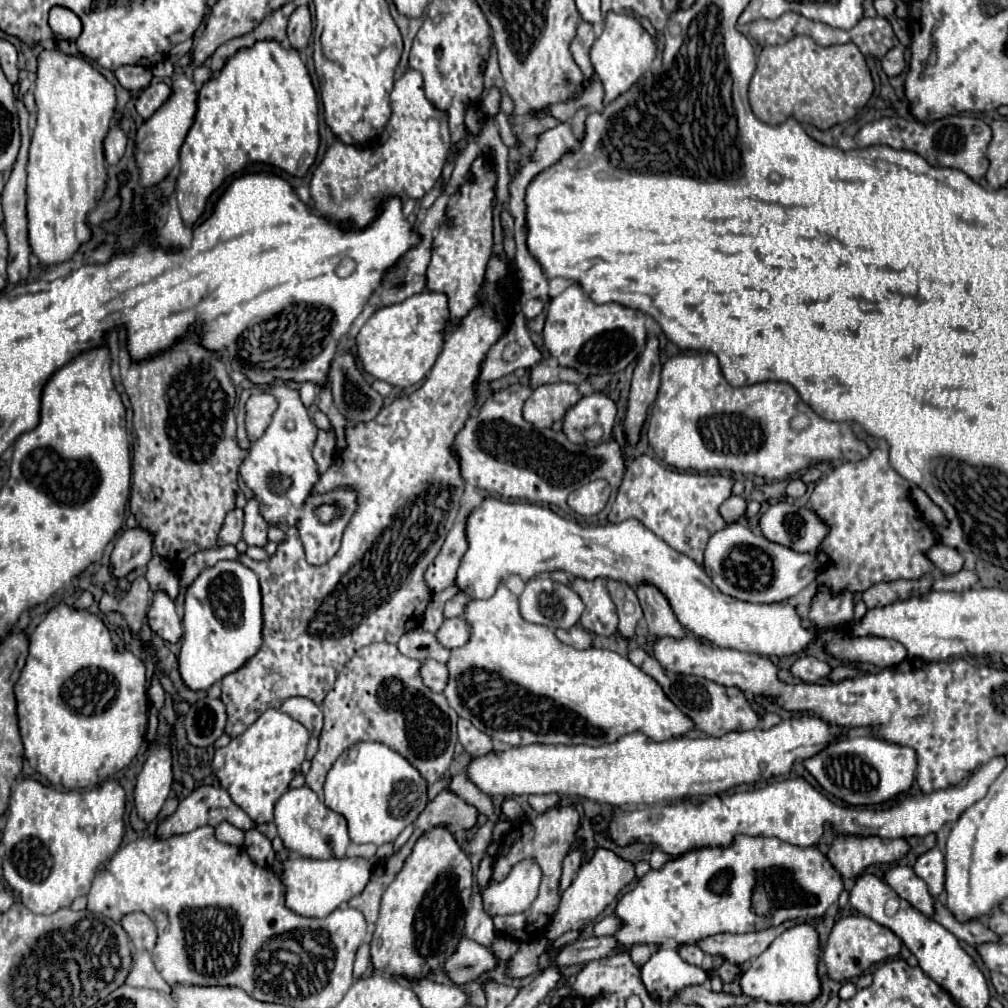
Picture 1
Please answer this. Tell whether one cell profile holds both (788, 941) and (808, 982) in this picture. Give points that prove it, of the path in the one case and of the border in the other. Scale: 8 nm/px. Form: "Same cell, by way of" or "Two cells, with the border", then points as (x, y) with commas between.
Same cell, by way of (800, 962)

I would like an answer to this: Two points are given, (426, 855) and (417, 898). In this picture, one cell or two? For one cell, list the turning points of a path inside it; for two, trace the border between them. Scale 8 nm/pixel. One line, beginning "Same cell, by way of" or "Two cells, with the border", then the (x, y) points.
Same cell, by way of (415, 890)

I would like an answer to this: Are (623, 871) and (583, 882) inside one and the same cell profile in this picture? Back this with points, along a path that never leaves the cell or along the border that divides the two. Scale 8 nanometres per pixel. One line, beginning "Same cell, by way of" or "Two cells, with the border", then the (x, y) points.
Same cell, by way of (605, 883)

